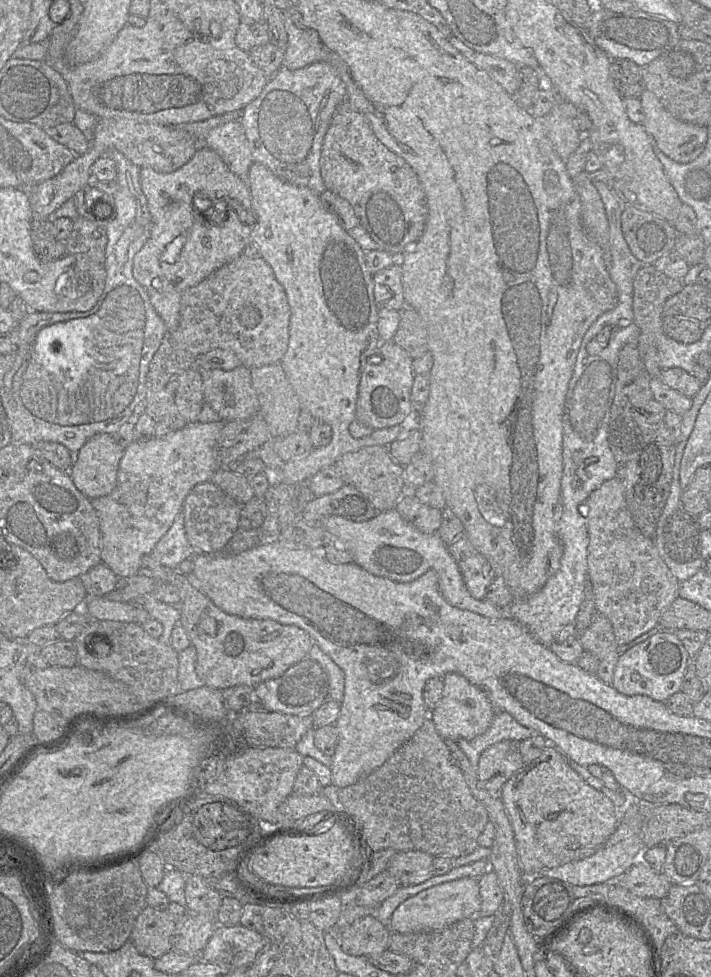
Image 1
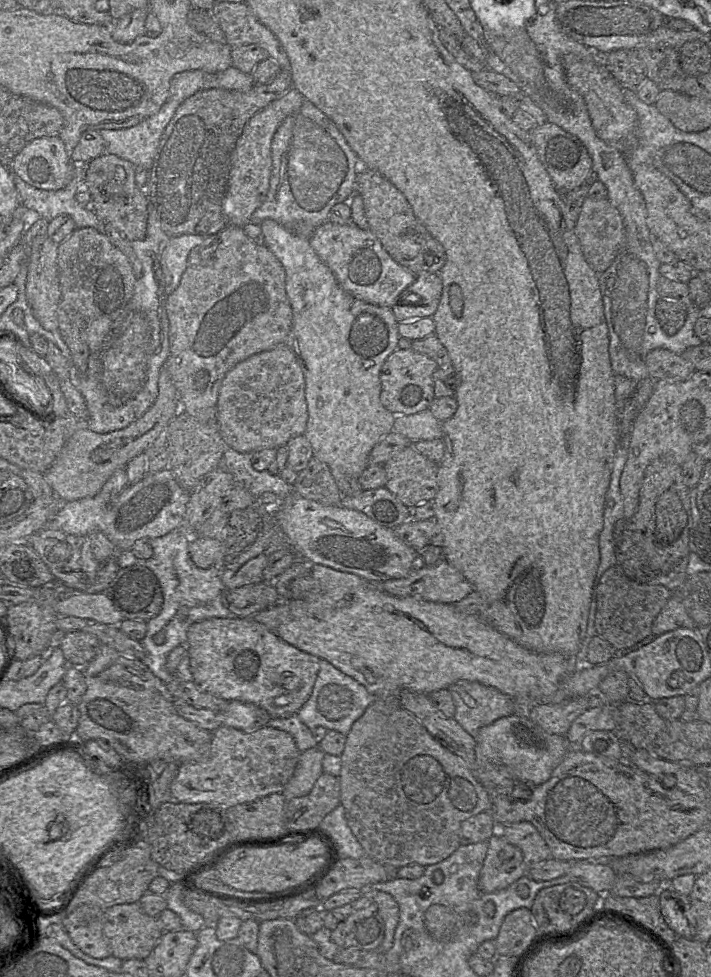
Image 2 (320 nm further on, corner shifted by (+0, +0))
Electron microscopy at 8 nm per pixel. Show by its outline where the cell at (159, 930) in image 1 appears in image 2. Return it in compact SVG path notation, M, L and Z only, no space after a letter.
M139 903L105 910L103 935L111 954L122 961L147 958L162 934L157 919L144 913Z

